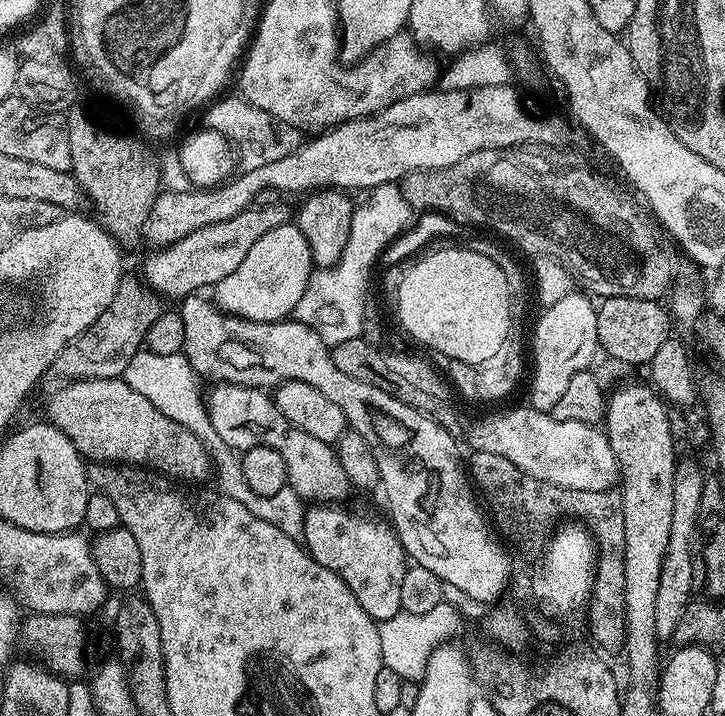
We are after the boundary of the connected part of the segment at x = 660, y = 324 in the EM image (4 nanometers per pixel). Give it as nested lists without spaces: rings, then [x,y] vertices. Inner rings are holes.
[[[610,296],[599,301],[598,318],[599,351],[620,364],[648,366],[654,354],[661,349],[668,337],[673,335],[674,321],[669,309],[658,300]],[[664,307],[664,308],[663,308]]]

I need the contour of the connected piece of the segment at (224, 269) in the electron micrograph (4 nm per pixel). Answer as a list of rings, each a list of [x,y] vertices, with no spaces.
[[[281,202],[261,208],[251,206],[236,217],[198,229],[172,245],[149,251],[149,256],[144,260],[144,283],[157,296],[169,296],[173,302],[179,302],[186,296],[204,290],[200,288],[211,289],[218,282],[222,282],[222,278],[227,278],[228,275],[234,274],[234,270],[238,270],[242,258],[250,254],[254,242],[258,242],[264,234],[270,234],[270,230],[289,223],[290,208],[288,212],[286,205],[287,203]]]

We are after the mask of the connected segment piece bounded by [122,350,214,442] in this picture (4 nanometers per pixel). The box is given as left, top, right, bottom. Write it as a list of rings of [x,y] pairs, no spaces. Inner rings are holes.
[[[147,350],[138,351],[134,358],[130,358],[130,366],[126,366],[122,379],[134,390],[138,390],[142,398],[150,398],[150,402],[154,402],[154,406],[158,406],[162,414],[184,423],[199,440],[208,442],[213,439],[214,433],[205,416],[206,404],[196,385],[197,374],[183,352],[154,354]]]

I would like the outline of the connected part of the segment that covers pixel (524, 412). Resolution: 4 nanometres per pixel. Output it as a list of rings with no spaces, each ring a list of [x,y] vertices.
[[[531,406],[514,408],[504,414],[496,414],[490,420],[476,423],[468,434],[470,448],[475,452],[501,455],[508,462],[522,470],[526,475],[538,478],[539,481],[550,482],[570,490],[611,491],[620,478],[620,467],[610,447],[609,438],[603,429],[582,422],[562,422],[554,419],[551,413],[538,411]]]

